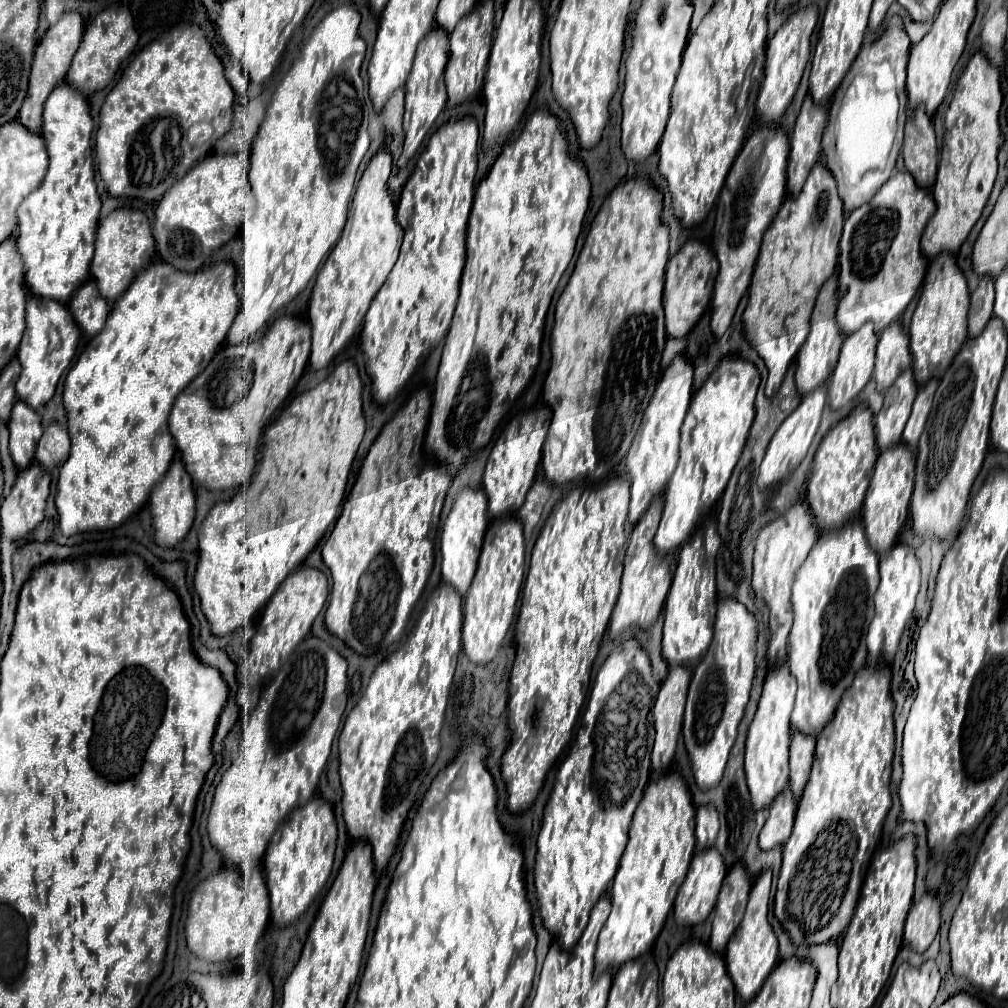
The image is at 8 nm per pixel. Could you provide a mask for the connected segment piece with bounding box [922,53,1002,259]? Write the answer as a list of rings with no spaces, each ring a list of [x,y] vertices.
[[[976,53],[958,79],[954,99],[946,113],[946,137],[938,167],[938,179],[934,185],[934,199],[938,209],[922,235],[922,253],[928,259],[934,259],[942,251],[958,253],[960,245],[966,241],[974,223],[982,215],[998,173],[996,155],[1002,143],[998,127],[1000,107],[1002,91],[998,69],[982,53]]]

